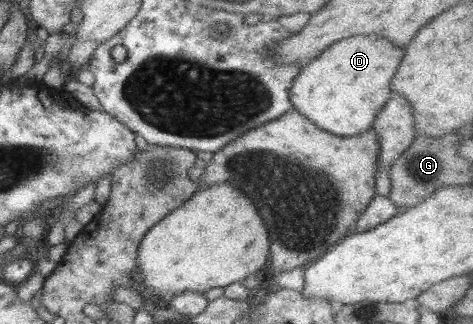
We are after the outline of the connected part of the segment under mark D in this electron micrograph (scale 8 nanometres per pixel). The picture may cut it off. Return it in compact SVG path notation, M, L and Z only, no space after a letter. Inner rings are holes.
M358 35L330 45L317 59L303 66L290 90L293 109L321 130L339 136L368 131L390 97L390 81L400 65L402 51L388 39Z

